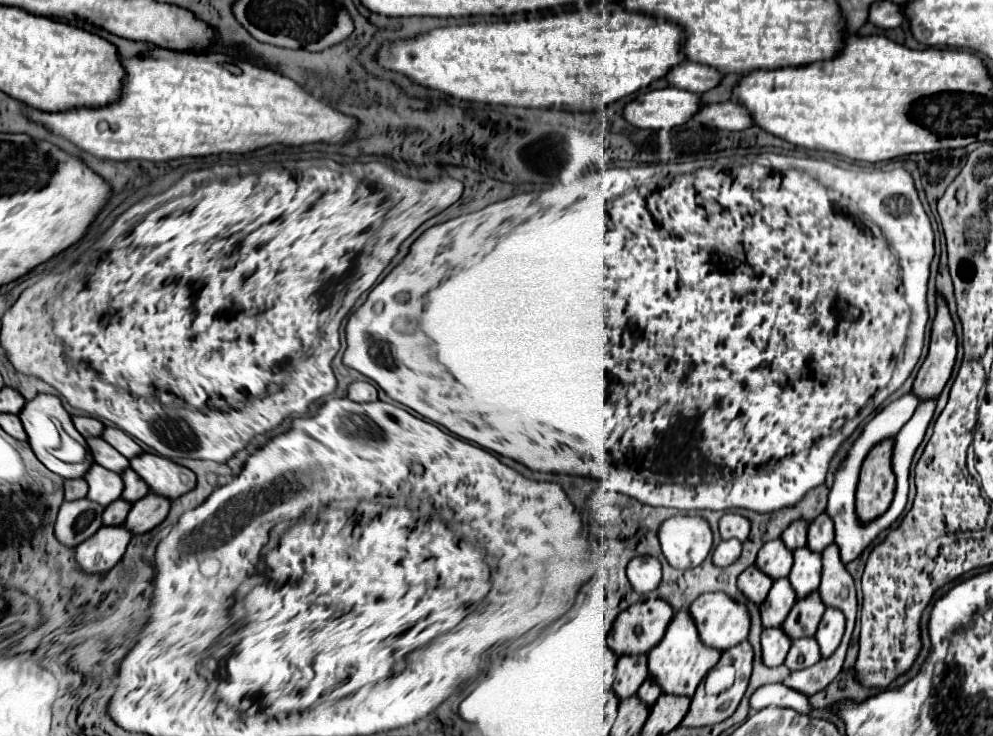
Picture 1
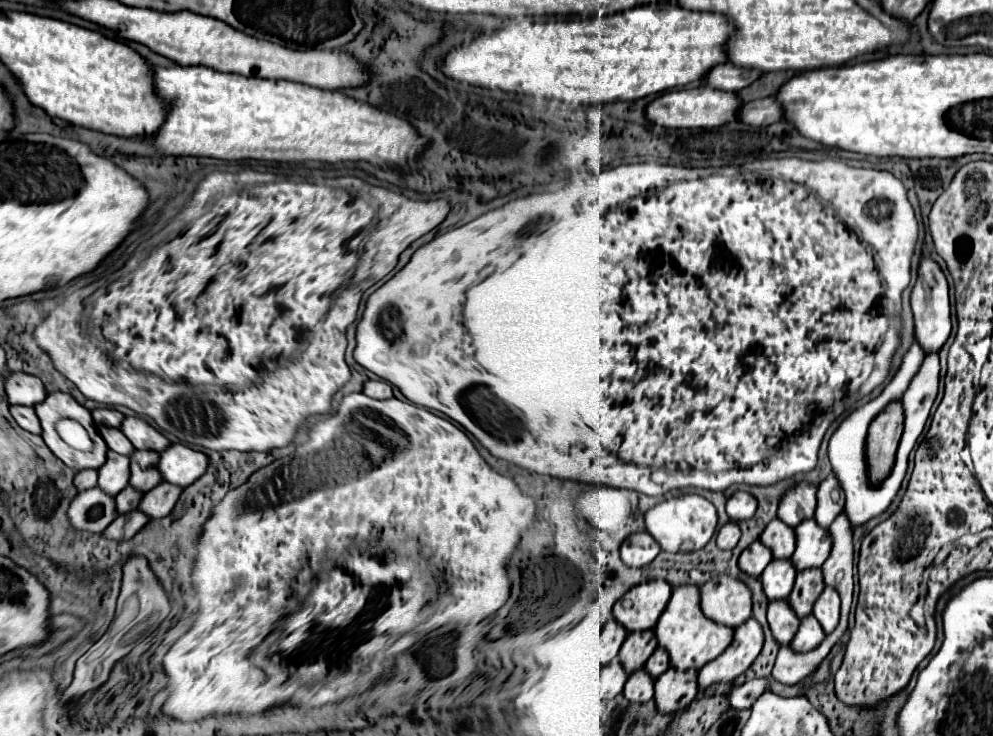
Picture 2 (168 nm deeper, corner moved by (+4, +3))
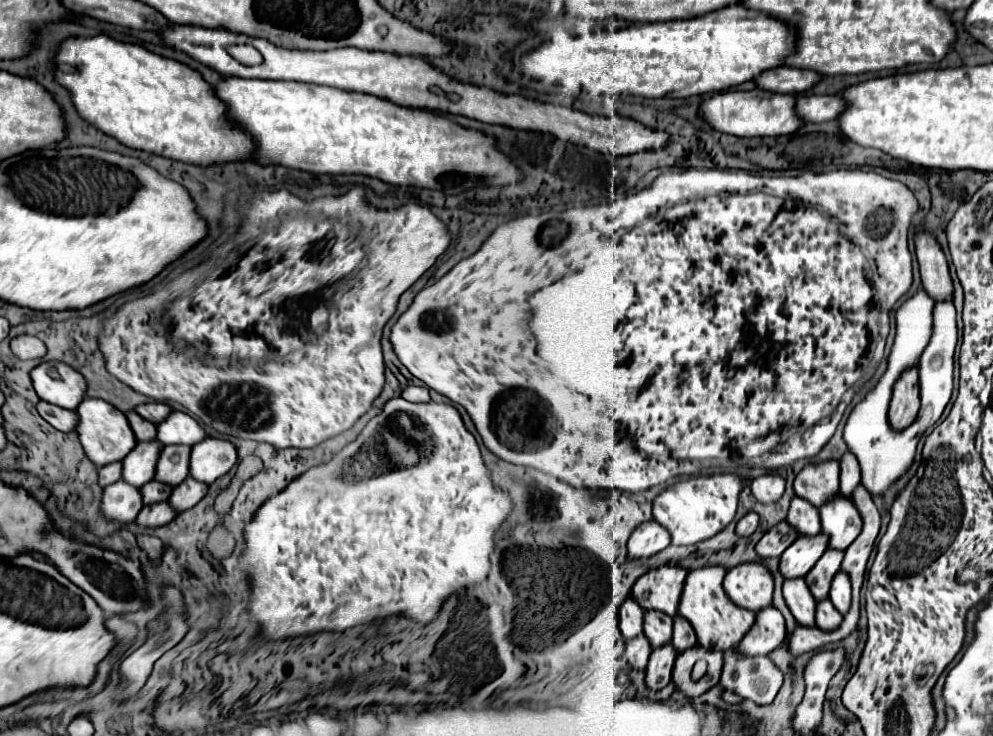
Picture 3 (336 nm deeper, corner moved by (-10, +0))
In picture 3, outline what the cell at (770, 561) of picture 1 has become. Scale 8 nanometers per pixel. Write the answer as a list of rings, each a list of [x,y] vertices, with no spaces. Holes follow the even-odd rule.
[[[793,497],[787,521],[799,531],[799,535],[815,535],[821,531],[819,509],[801,497]]]

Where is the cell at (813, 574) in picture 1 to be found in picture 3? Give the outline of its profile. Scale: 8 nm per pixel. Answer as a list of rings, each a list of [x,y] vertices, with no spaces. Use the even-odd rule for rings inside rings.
[[[835,493],[831,501],[819,509],[823,533],[829,535],[829,547],[845,551],[861,533],[861,515],[851,497]]]

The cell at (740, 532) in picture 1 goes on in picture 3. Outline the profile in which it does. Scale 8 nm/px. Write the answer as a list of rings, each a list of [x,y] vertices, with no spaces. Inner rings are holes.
[[[767,473],[751,481],[751,491],[761,503],[775,503],[785,491],[785,479],[777,473]]]

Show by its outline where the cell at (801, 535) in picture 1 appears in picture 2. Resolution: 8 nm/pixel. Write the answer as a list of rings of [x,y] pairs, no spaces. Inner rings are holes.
[[[801,484],[797,490],[789,490],[789,494],[785,494],[781,500],[777,516],[791,528],[797,528],[805,520],[811,520],[817,504],[815,492],[817,488],[811,484]]]

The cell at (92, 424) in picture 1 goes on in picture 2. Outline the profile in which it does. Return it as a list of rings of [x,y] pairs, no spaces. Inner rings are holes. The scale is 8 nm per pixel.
[[[107,408],[91,410],[91,416],[93,416],[95,424],[105,424],[105,426],[111,426],[111,428],[117,428],[121,424],[121,418],[123,418],[123,414],[115,412],[115,410],[107,410]]]

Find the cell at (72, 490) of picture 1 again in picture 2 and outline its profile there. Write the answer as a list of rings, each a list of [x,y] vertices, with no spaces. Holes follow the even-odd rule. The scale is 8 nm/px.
[[[81,470],[81,472],[77,472],[73,484],[75,484],[77,492],[95,488],[97,486],[97,470]]]

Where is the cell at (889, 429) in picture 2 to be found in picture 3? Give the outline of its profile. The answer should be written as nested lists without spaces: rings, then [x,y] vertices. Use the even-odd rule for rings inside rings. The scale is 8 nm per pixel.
[[[917,365],[905,369],[893,385],[889,423],[893,429],[905,429],[919,413],[919,373]]]

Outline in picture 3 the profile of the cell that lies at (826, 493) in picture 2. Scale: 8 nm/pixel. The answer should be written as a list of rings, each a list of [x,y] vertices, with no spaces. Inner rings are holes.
[[[847,451],[841,457],[841,493],[851,497],[855,485],[859,485],[861,481],[861,471],[859,471],[859,463],[855,461],[855,457]]]

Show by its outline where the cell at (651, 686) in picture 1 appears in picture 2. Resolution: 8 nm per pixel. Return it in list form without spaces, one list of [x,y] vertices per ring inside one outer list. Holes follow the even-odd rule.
[[[655,650],[655,652],[651,654],[651,658],[647,660],[647,664],[645,664],[645,670],[647,670],[647,674],[649,674],[653,680],[659,678],[663,672],[667,672],[667,670],[669,670],[669,658],[665,658],[665,652]]]

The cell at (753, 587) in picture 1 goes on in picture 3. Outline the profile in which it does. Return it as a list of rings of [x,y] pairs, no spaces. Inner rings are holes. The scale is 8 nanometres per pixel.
[[[779,521],[777,525],[773,525],[763,537],[761,541],[755,545],[755,551],[759,553],[759,557],[767,559],[767,557],[781,557],[781,553],[799,537],[799,533],[795,531],[795,527],[791,527],[787,521]]]

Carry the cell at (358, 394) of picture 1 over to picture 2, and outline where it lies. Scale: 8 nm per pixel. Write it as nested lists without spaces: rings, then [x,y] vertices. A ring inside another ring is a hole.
[[[367,380],[363,384],[363,394],[371,396],[371,398],[393,398],[391,384],[381,382],[381,380]]]

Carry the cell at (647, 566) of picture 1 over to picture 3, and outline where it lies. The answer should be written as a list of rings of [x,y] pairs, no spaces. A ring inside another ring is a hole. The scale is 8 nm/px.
[[[651,519],[637,525],[637,529],[631,533],[627,541],[627,549],[629,549],[629,557],[649,557],[665,549],[669,543],[671,539],[667,535],[667,529],[655,519]]]

